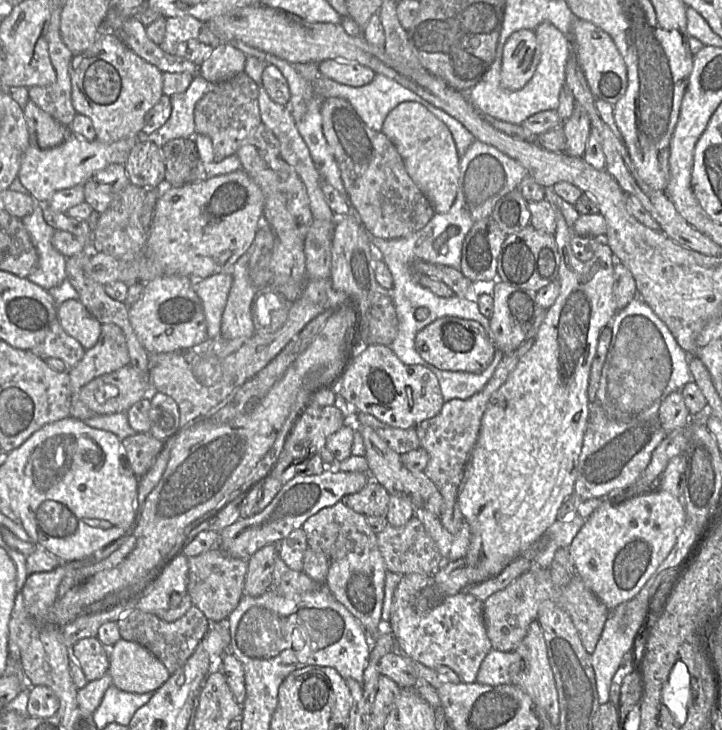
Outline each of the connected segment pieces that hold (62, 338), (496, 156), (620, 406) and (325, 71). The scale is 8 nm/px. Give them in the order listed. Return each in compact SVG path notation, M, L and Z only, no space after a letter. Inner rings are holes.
M55 320L44 340L30 351L42 360L57 358L68 368L72 368L82 359L86 350L77 340L65 333L59 322Z
M475 139L460 158L457 194L448 212L434 213L421 230L401 238L378 238L367 231L376 254L385 262L392 275L393 286L390 290L390 297L396 310L398 329L390 349L403 364L421 365L426 368L427 362L415 350L414 339L419 330L441 317L453 316L474 320L483 326L492 340L489 319L480 313L475 296L455 294L447 298L437 296L414 280L412 263L416 260L423 260L459 268L462 244L470 228L477 221L489 217L495 204L504 195L516 189L527 176L527 170L518 161L497 148ZM420 307L427 308L428 315L425 319L417 320L414 314Z
M639 297L634 298L626 307L619 310L607 327L611 328L612 339L602 368L596 403L608 418L619 422L657 418L658 411L666 398L692 382L689 355L677 343L667 325Z
M328 59L319 62L318 70L321 75L341 84L359 87L372 82L376 73L356 61L339 61Z

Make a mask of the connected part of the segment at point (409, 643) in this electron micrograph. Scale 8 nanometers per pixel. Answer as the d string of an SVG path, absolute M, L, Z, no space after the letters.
M403 575L394 590L388 624L398 650L428 668L444 665L452 669L462 683L474 683L480 665L493 649L483 620L483 602L467 591L448 596L425 612L414 607L416 596L427 588L432 575Z

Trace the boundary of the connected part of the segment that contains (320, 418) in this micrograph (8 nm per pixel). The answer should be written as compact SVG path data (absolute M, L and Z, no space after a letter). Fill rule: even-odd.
M336 405L308 406L300 412L300 416L288 439L286 439L279 458L269 475L277 478L282 485L296 477L306 463L325 446L329 436L338 431L345 424L345 418Z

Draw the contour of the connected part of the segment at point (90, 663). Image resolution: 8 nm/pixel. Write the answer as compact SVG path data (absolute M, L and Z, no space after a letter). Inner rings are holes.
M97 637L79 639L71 648L88 682L99 679L107 673L109 649Z

